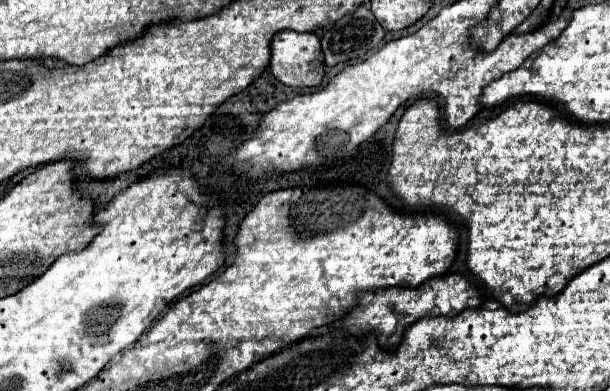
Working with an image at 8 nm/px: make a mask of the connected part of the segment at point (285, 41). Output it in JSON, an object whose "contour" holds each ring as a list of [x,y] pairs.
{"contour":[[[281,30],[271,40],[271,62],[269,62],[271,74],[283,82],[285,86],[317,86],[323,80],[325,74],[325,62],[319,38],[315,34],[295,32],[295,30]]]}

